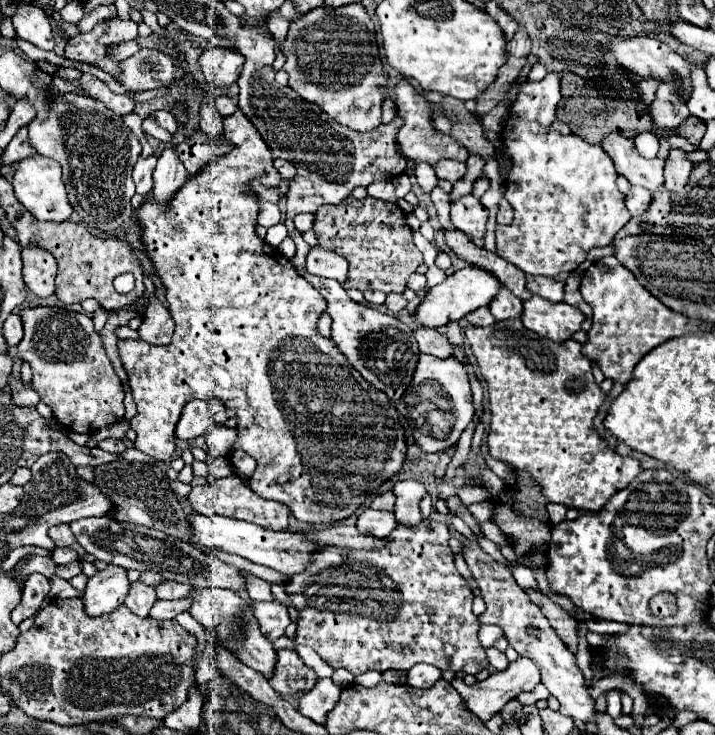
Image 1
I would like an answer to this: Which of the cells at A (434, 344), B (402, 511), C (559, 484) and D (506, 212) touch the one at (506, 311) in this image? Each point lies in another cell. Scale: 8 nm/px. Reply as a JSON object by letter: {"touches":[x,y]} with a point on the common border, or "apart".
{"A":"apart","B":"apart","C":{"touches":[508,318]},"D":"apart"}

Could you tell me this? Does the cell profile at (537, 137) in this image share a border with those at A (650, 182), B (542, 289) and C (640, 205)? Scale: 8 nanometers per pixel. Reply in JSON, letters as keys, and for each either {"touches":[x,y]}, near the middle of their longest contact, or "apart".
{"A":{"touches":[610,158]},"B":{"touches":[540,274]},"C":{"touches":[626,207]}}

